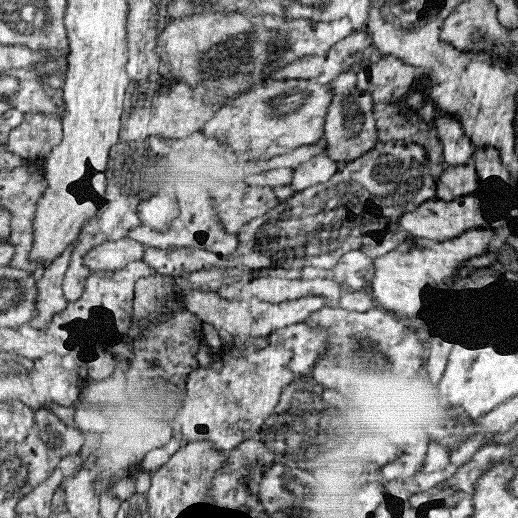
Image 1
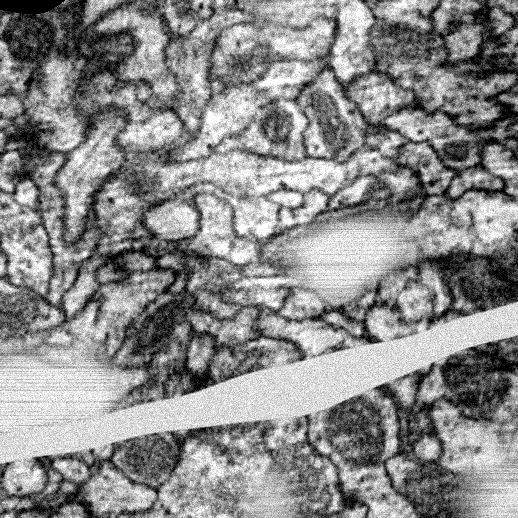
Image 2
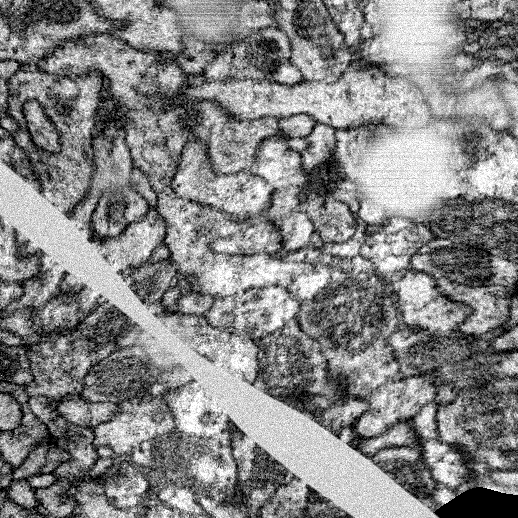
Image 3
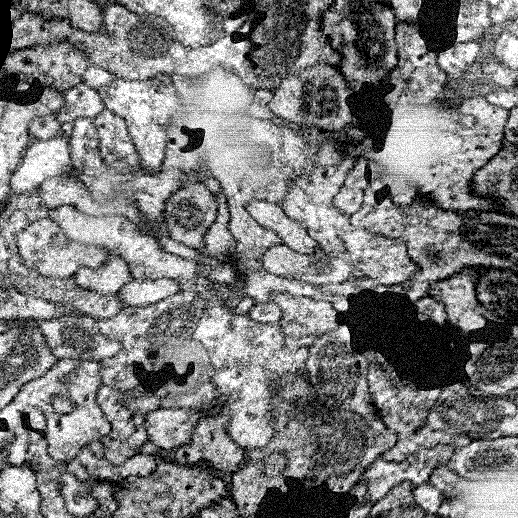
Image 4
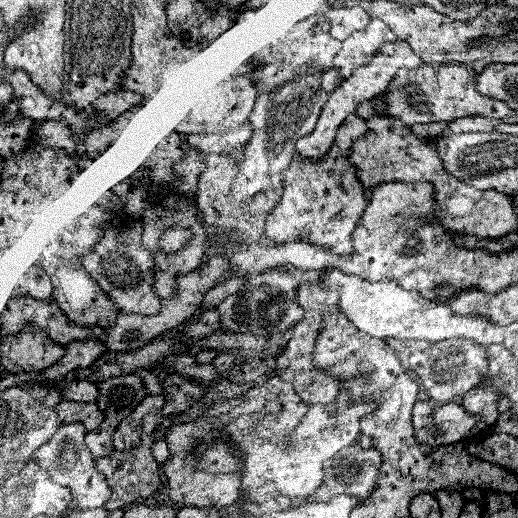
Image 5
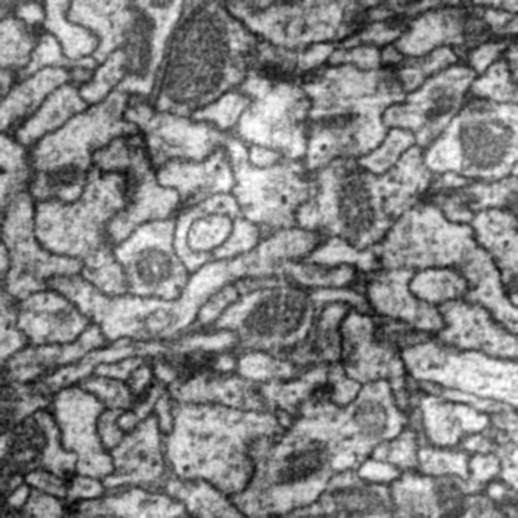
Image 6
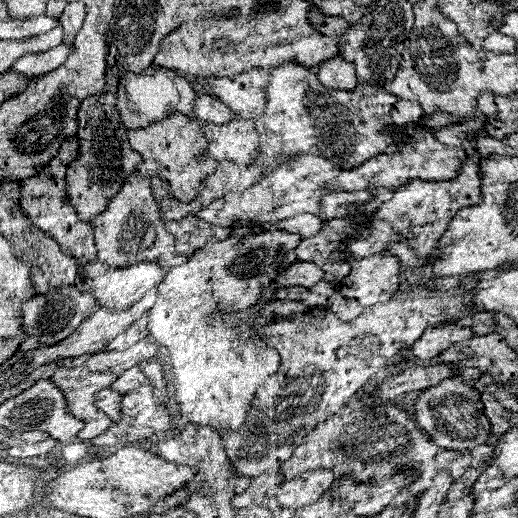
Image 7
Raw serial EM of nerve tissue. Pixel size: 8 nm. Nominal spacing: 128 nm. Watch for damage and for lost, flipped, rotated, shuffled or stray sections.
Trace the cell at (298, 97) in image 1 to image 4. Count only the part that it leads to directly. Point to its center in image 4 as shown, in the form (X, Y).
(321, 92)

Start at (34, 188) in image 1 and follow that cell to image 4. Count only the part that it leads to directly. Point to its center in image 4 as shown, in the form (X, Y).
(112, 232)

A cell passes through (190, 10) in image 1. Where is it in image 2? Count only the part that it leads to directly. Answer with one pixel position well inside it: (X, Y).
(189, 1)

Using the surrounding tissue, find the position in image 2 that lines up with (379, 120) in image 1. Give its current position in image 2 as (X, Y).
(370, 140)

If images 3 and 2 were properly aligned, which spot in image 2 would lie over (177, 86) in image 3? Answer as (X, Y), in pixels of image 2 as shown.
(189, 158)

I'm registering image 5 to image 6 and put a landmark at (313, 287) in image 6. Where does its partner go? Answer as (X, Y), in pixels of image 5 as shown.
(284, 277)

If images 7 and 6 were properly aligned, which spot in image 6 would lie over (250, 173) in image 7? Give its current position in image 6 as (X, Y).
(269, 222)

